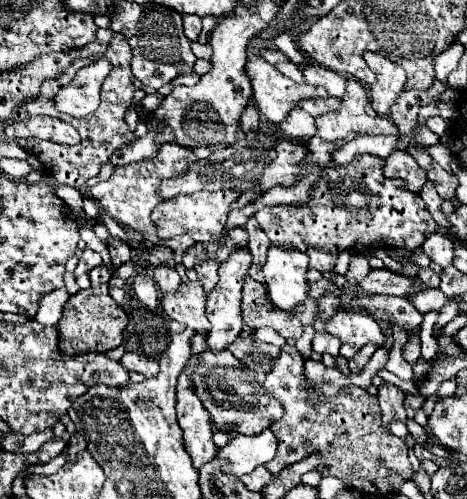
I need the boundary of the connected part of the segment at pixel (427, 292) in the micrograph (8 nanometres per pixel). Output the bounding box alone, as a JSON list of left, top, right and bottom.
[408,289,448,313]

